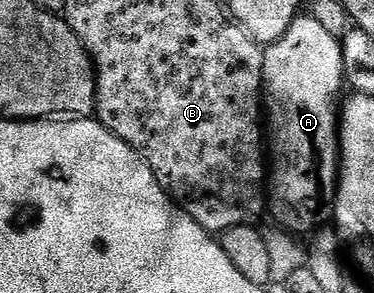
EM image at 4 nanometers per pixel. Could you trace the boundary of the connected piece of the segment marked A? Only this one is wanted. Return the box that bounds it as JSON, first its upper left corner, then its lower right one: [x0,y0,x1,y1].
[263,17,345,233]

